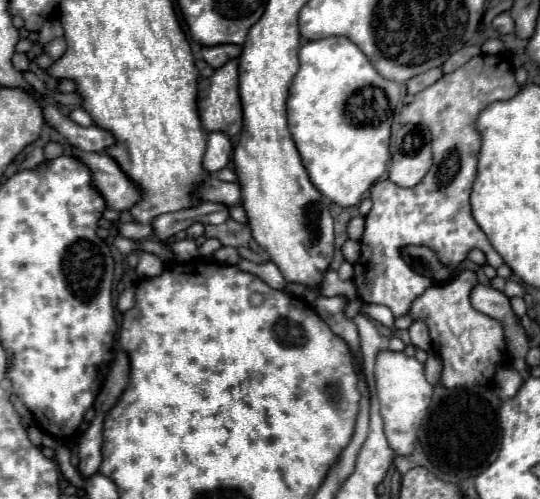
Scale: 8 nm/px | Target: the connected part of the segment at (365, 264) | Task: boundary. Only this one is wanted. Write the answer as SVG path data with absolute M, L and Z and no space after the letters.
M476 55L460 69L444 75L438 83L426 87L414 97L414 103L406 105L400 113L400 123L418 121L424 123L434 137L434 165L416 187L404 189L396 183L378 181L370 189L372 211L366 215L366 231L362 239L360 263L354 265L354 283L364 303L378 303L390 307L400 317L410 311L412 301L422 295L434 283L428 277L412 271L410 265L400 259L398 249L404 245L426 245L438 253L444 263L460 265L468 251L478 247L486 255L486 263L498 269L502 257L490 245L486 233L476 225L470 211L470 191L476 179L480 139L474 131L474 119L482 107L498 99L510 99L520 85L514 79L510 61L504 55Z

